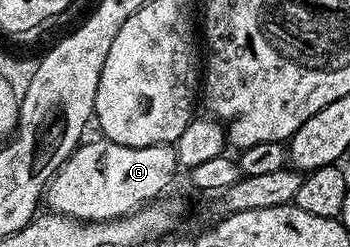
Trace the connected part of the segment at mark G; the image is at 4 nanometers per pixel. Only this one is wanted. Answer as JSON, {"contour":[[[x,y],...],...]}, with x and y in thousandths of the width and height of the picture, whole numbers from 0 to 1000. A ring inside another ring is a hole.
{"contour":[[[257,567],[240,571],[211,615],[197,632],[197,648],[186,648],[186,664],[169,692],[160,696],[154,721],[146,725],[131,773],[129,773],[129,818],[134,818],[149,854],[160,866],[191,866],[203,883],[226,883],[237,899],[309,899],[326,883],[354,883],[360,866],[374,866],[383,850],[397,846],[400,834],[451,806],[454,785],[489,733],[500,721],[500,700],[517,688],[511,652],[506,648],[506,615],[500,611],[497,587],[463,575],[460,583],[437,583],[434,591],[349,591],[331,575],[311,575],[303,567],[280,567],[283,575],[257,575]]]}

